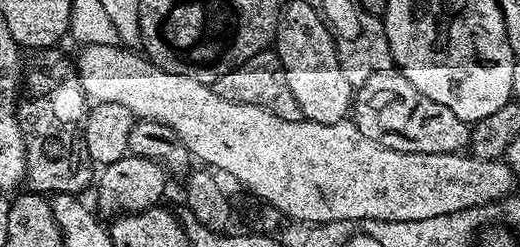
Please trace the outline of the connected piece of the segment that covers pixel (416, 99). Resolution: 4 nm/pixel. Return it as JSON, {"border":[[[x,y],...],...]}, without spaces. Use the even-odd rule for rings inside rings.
{"border":[[[396,69],[373,73],[361,87],[356,88],[351,122],[363,137],[375,141],[375,145],[387,145],[387,149],[399,149],[399,153],[461,153],[470,146],[470,124],[455,117],[447,105],[439,105],[439,101],[431,101],[431,97],[419,93],[419,89],[415,89],[415,85],[411,85],[411,81]]]}

